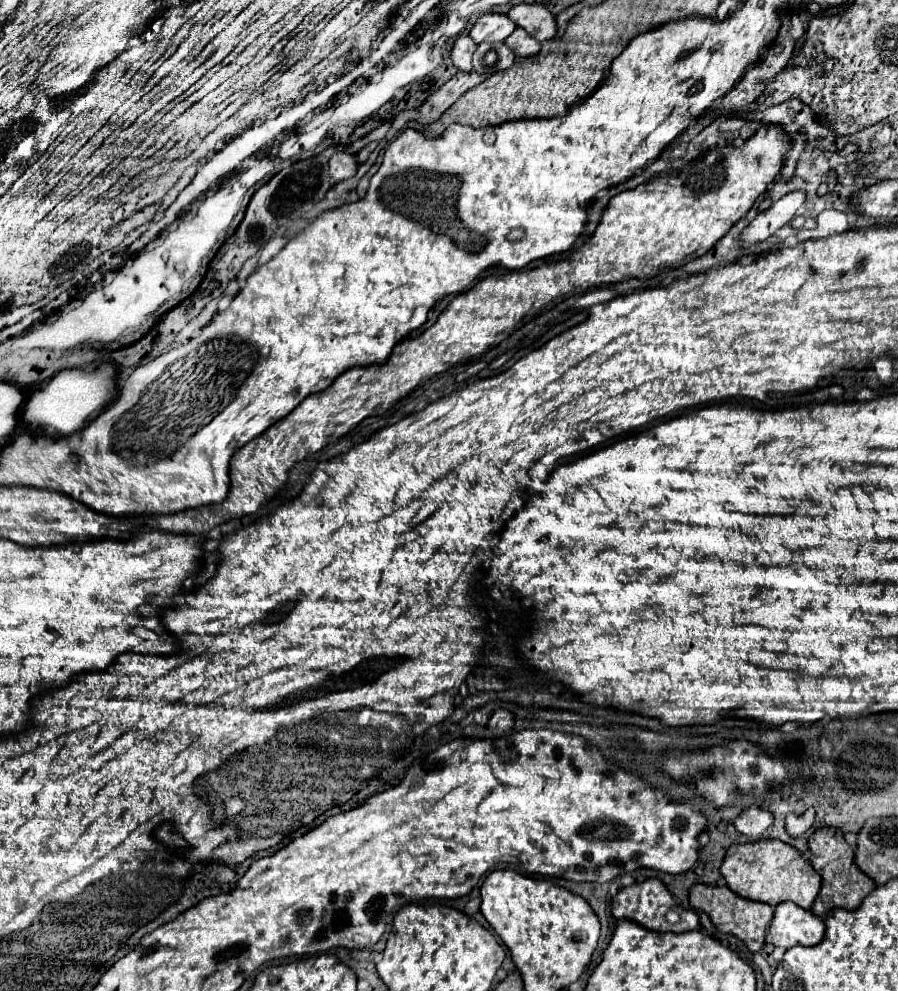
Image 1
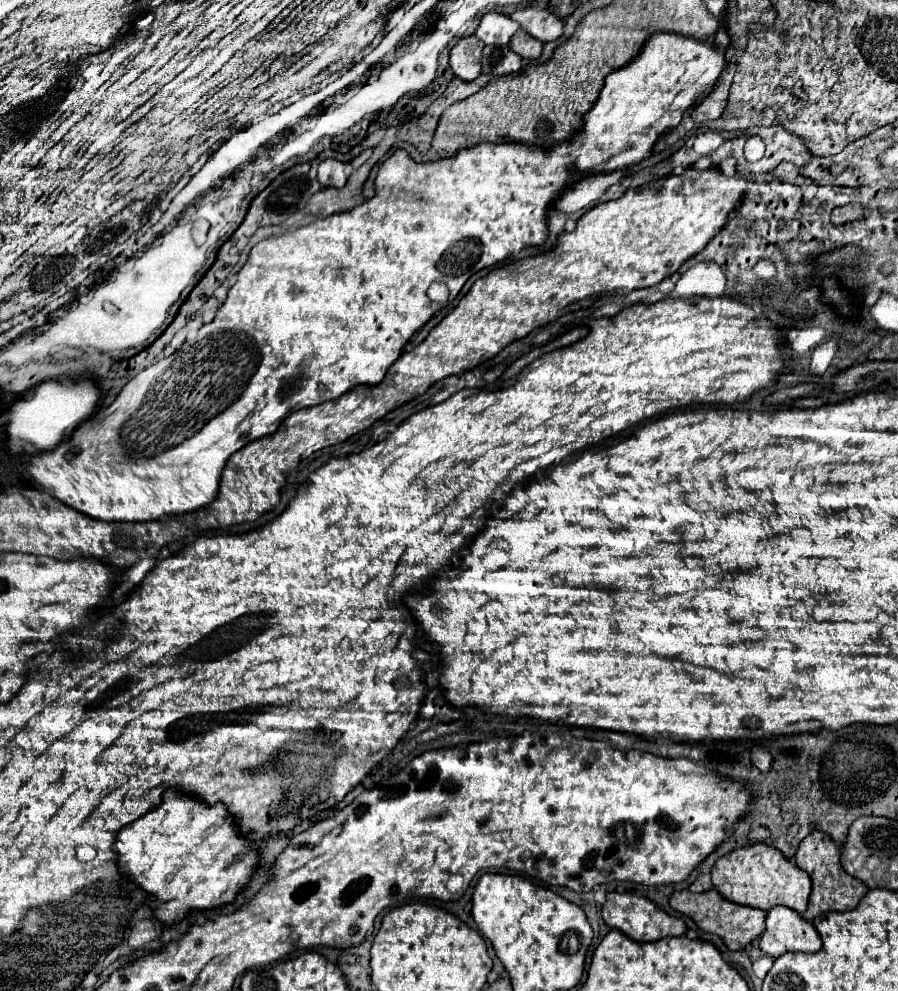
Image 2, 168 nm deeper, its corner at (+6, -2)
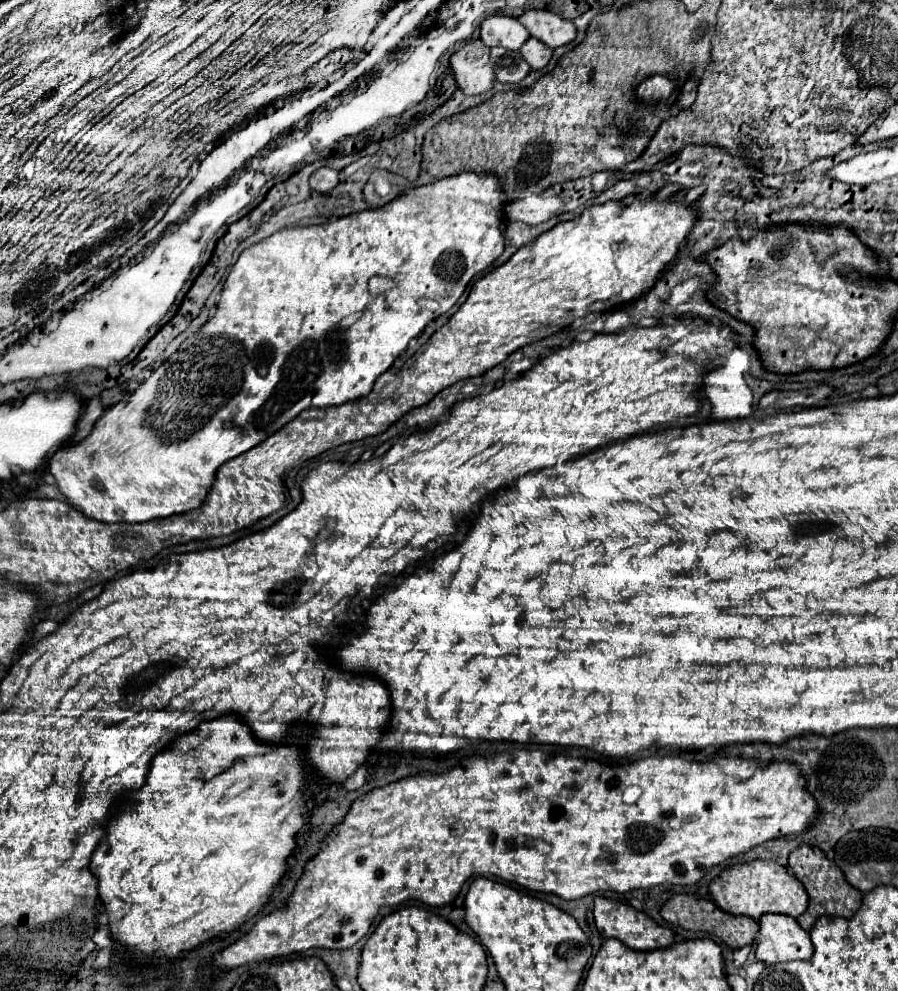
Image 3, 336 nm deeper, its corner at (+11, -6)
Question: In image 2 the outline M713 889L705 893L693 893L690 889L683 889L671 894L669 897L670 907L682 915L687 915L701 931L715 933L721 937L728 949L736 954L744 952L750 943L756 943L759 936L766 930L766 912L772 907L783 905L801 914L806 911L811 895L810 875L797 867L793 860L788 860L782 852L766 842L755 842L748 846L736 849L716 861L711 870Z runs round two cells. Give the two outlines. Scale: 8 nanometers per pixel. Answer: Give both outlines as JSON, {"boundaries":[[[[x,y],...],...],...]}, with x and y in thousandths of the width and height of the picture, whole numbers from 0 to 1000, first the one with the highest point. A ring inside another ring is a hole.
{"boundaries":[[[[853,850],[833,852],[808,862],[797,869],[792,882],[794,897],[821,913],[832,913],[852,920],[872,913],[890,922],[899,917],[903,903],[902,883]]],[[[761,897],[747,902],[745,905],[746,915],[759,923],[765,923],[781,939],[796,941],[803,946],[811,958],[820,963],[829,961],[835,952],[842,952],[845,945],[853,938],[853,920],[849,917],[839,917],[832,913],[821,913],[806,907],[800,899],[791,897],[785,901],[772,901],[768,897]]]]}

